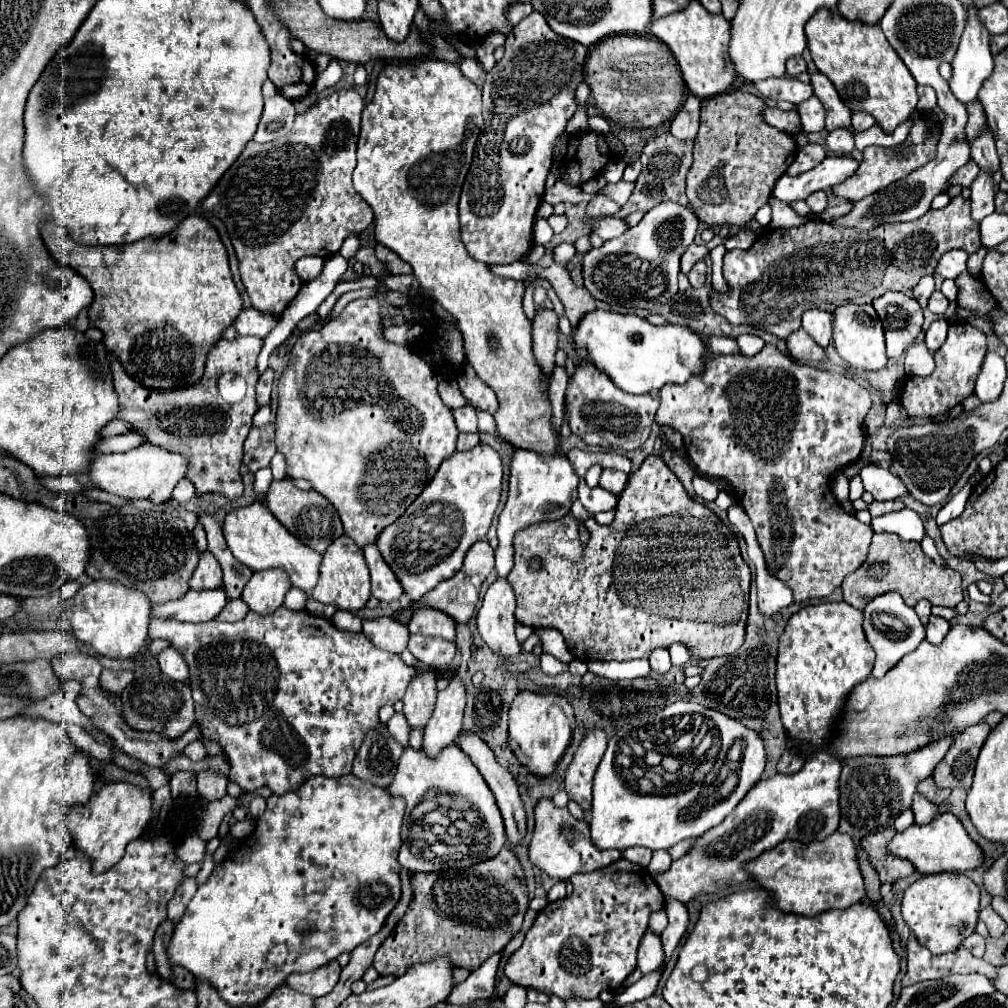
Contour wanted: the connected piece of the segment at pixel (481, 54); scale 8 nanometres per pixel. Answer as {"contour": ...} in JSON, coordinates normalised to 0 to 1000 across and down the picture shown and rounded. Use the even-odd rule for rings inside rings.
{"contour":[[[487,33],[483,37],[479,37],[475,43],[473,43],[473,57],[477,59],[481,70],[487,70],[489,64],[491,64],[491,59],[489,59],[489,51],[501,43],[501,37],[495,35],[495,33]]]}

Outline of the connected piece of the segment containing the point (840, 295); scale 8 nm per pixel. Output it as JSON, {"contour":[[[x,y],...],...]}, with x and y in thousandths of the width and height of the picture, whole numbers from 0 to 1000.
{"contour":[[[951,193],[951,195],[945,195],[943,201],[941,201],[939,205],[936,205],[936,207],[924,207],[924,211],[918,211],[916,215],[912,215],[912,217],[908,217],[908,219],[902,219],[902,221],[888,221],[888,223],[872,223],[872,225],[868,225],[868,227],[864,227],[864,229],[852,229],[852,227],[848,227],[848,225],[844,225],[844,227],[842,227],[842,225],[840,225],[840,227],[838,227],[838,225],[832,227],[832,225],[824,225],[824,223],[820,223],[820,221],[801,221],[801,223],[797,223],[797,225],[787,225],[787,227],[763,227],[763,229],[759,229],[759,231],[749,239],[749,243],[745,243],[745,247],[741,247],[741,249],[721,249],[721,251],[719,251],[719,257],[717,257],[717,273],[719,273],[723,285],[725,285],[725,291],[715,293],[715,291],[705,289],[705,305],[707,305],[709,311],[713,311],[713,313],[717,313],[719,316],[723,316],[723,320],[727,320],[727,322],[741,320],[741,322],[753,324],[753,326],[757,326],[757,328],[761,328],[761,330],[773,334],[773,336],[779,336],[779,334],[783,334],[787,328],[791,328],[791,326],[795,324],[795,313],[797,313],[797,309],[801,309],[801,307],[805,307],[805,305],[818,307],[818,309],[824,311],[828,305],[832,305],[832,303],[836,303],[836,301],[864,301],[868,295],[872,295],[872,293],[876,293],[876,291],[880,291],[880,289],[904,291],[904,289],[908,287],[908,283],[912,281],[914,275],[926,273],[926,269],[928,269],[928,265],[930,265],[934,253],[939,251],[939,247],[955,247],[955,249],[959,249],[959,251],[963,253],[963,251],[971,249],[971,245],[973,245],[973,239],[971,239],[971,221],[965,219],[965,215],[963,215],[963,203],[961,203],[961,199],[955,197],[953,193]]]}

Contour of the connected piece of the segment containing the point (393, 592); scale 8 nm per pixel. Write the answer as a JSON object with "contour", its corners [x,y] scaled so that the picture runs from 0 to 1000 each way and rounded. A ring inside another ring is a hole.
{"contour":[[[364,541],[360,545],[362,556],[368,566],[368,586],[376,596],[392,596],[400,590],[400,580],[388,566],[388,563],[378,553],[374,541]]]}

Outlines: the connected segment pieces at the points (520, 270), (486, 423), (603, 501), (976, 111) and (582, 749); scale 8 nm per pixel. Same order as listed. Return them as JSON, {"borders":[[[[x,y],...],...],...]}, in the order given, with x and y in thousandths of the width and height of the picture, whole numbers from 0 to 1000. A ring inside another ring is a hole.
{"borders":[[[[513,259],[503,263],[485,263],[485,267],[491,273],[519,279],[521,271],[525,269],[525,261]]],[[[473,408],[473,414],[475,414],[475,428],[477,430],[485,430],[489,432],[491,436],[495,436],[493,432],[493,422],[491,422],[491,416],[487,410],[479,410],[479,408]]],[[[578,475],[574,477],[574,497],[588,511],[596,509],[596,507],[606,507],[612,501],[612,493],[608,489],[600,487],[598,483],[588,483],[586,485]]],[[[965,100],[963,104],[959,104],[959,110],[961,110],[961,128],[959,128],[959,136],[961,140],[967,138],[967,134],[971,134],[971,128],[977,126],[979,118],[977,118],[977,112],[975,112],[975,106],[971,100]]],[[[586,725],[576,735],[563,767],[561,767],[561,785],[580,807],[586,805],[588,795],[588,771],[594,761],[598,747],[602,743],[602,731],[598,725]]]]}

